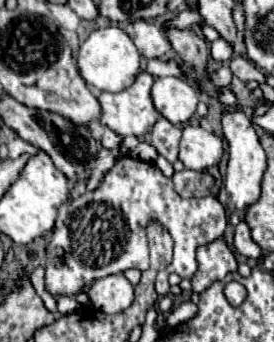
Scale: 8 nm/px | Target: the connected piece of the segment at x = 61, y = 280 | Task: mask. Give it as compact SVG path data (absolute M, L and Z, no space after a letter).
M122 156L114 164L112 170L106 172L102 184L94 192L84 192L80 198L68 202L68 216L64 220L62 228L56 228L52 234L52 242L46 248L46 290L52 296L76 296L82 292L84 284L90 280L106 278L110 274L124 274L128 268L138 268L146 270L148 268L148 244L146 244L146 222L148 220L158 220L162 224L172 240L174 240L174 260L168 264L164 272L158 272L156 280L156 292L160 296L168 294L168 276L176 272L180 278L192 278L194 272L198 270L196 262L196 248L204 246L216 238L222 238L226 230L226 210L214 196L204 196L204 198L182 198L174 192L172 180L166 178L156 164L142 162L132 156Z

